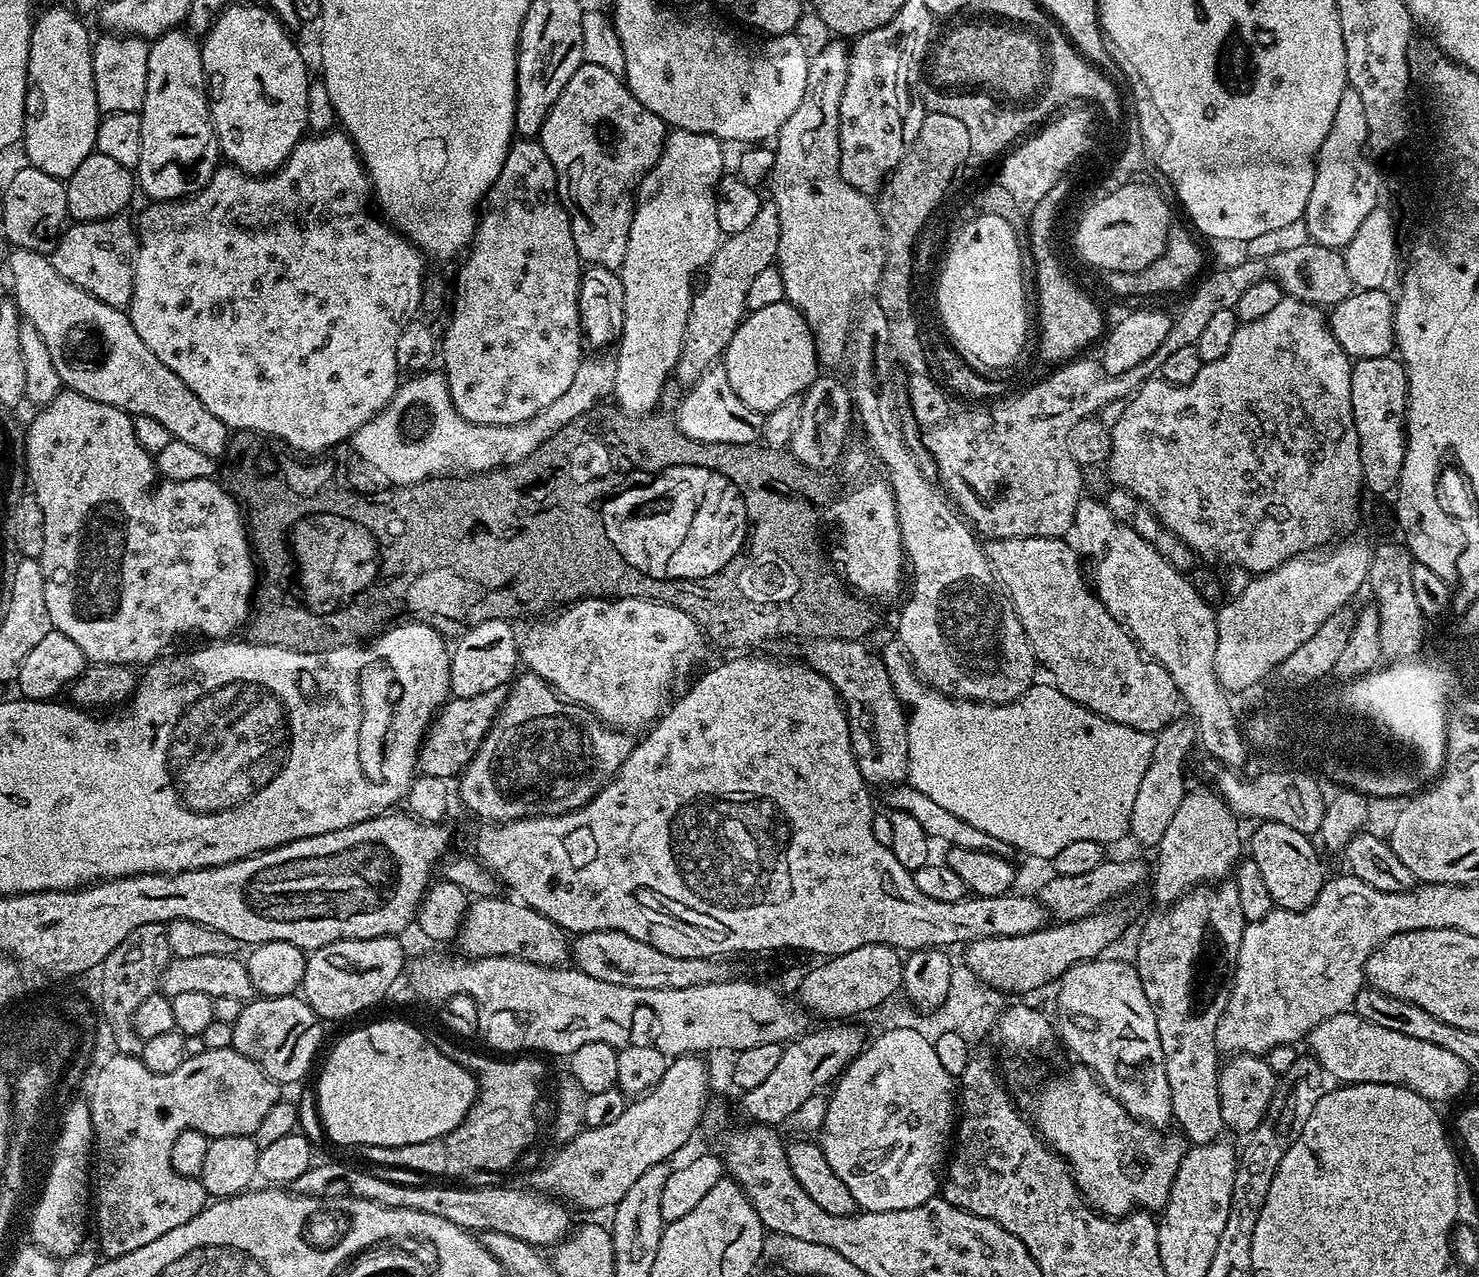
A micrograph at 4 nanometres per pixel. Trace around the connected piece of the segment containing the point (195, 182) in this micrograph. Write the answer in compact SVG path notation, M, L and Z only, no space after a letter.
M173 30L156 37L148 46L146 98L139 110L142 158L138 158L134 176L139 191L141 188L152 202L192 196L211 182L222 160L212 127L200 44L191 38L187 31Z

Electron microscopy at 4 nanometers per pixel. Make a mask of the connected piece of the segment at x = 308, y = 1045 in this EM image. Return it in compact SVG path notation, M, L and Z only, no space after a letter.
M299 995L265 996L245 1003L238 1022L232 1026L232 1045L238 1054L250 1058L281 1086L300 1080L312 1068L316 1056L316 1011Z

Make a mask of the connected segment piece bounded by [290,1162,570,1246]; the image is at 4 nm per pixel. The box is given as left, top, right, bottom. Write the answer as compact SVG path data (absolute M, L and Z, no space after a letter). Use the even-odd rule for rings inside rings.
M313 1163L299 1178L294 1178L291 1191L298 1196L318 1196L321 1198L362 1198L370 1202L378 1202L387 1208L405 1208L438 1214L438 1218L446 1218L460 1228L467 1228L473 1233L497 1232L510 1234L514 1238L522 1238L522 1242L533 1246L555 1245L564 1239L570 1231L568 1212L559 1199L528 1188L427 1188L424 1184L395 1184L384 1176L375 1176L372 1172L359 1172L356 1168L347 1168L344 1164Z

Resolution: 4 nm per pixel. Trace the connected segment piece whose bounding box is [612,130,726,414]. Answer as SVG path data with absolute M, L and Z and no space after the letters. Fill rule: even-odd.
M690 130L669 131L665 135L664 149L658 162L645 174L634 193L626 258L624 265L618 269L624 291L624 329L618 337L620 353L614 357L616 377L612 387L615 403L623 412L651 413L651 408L660 400L664 383L676 371L682 338L686 334L686 318L690 314L694 295L692 275L707 265L722 239L718 217L714 215L714 202L716 184L726 172L724 148L725 145L710 134Z

